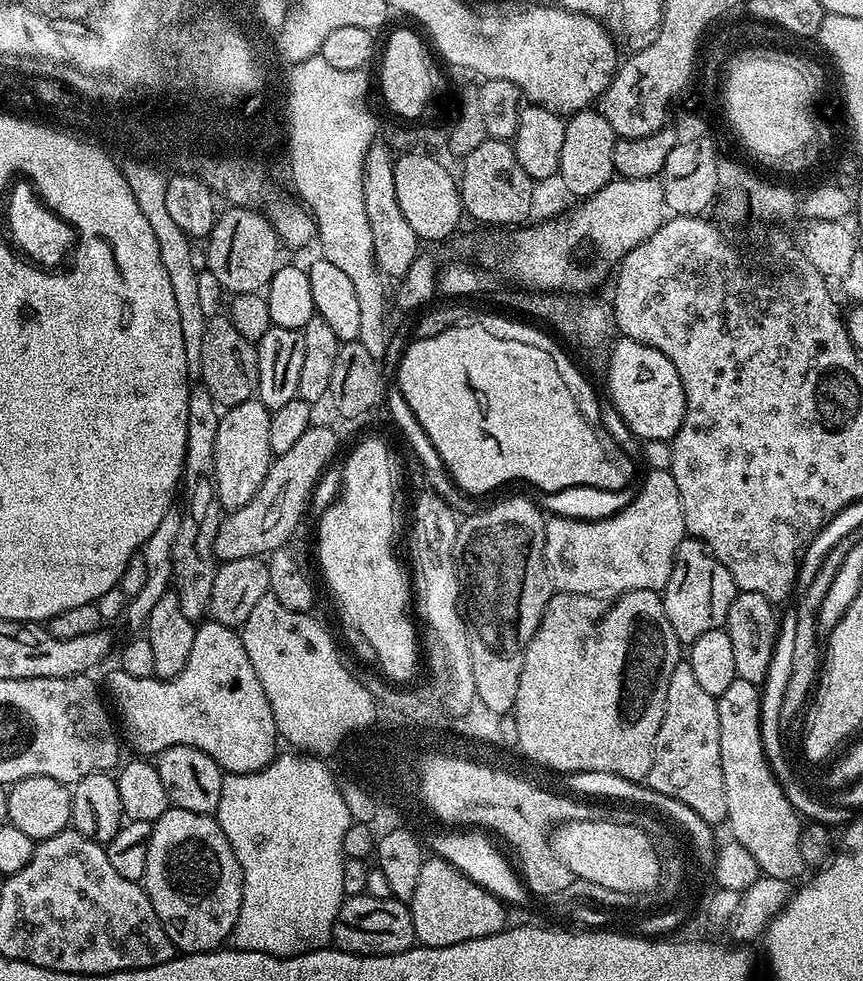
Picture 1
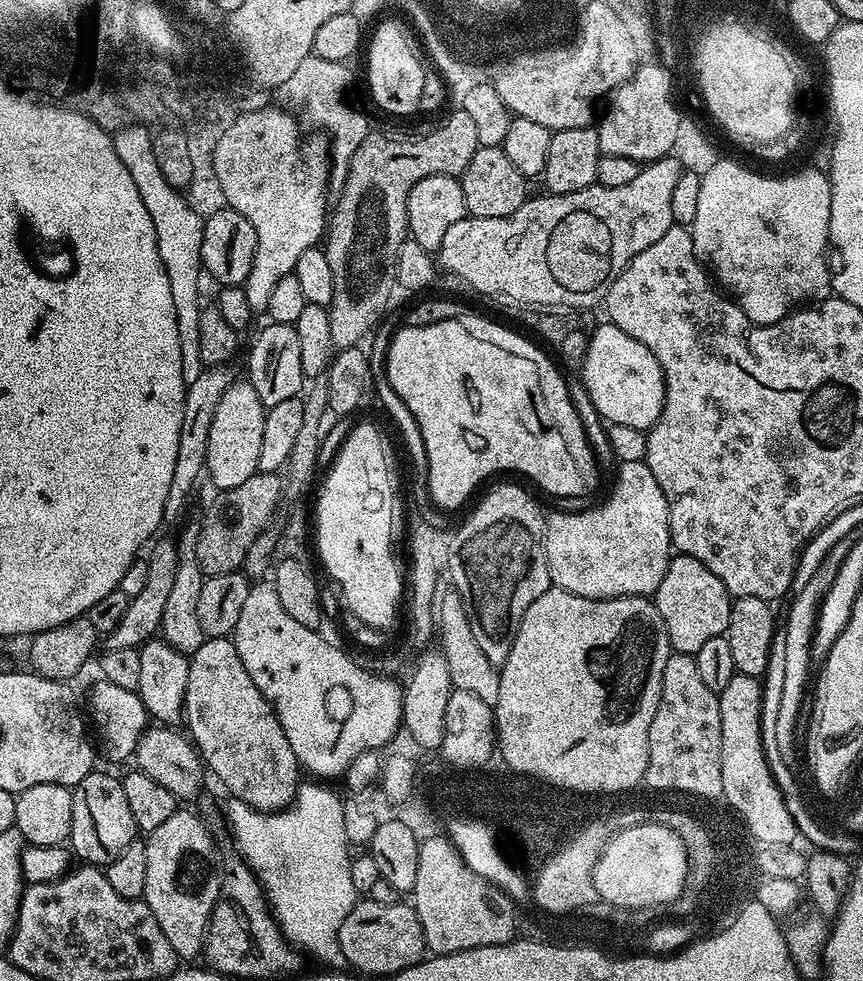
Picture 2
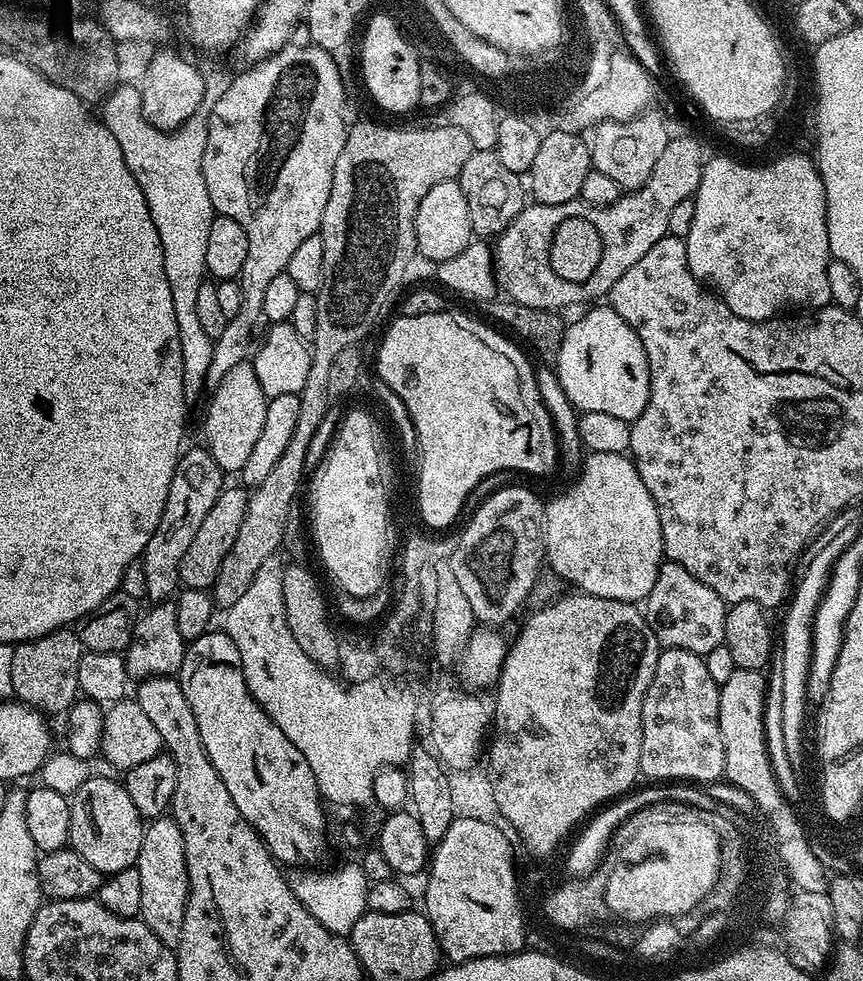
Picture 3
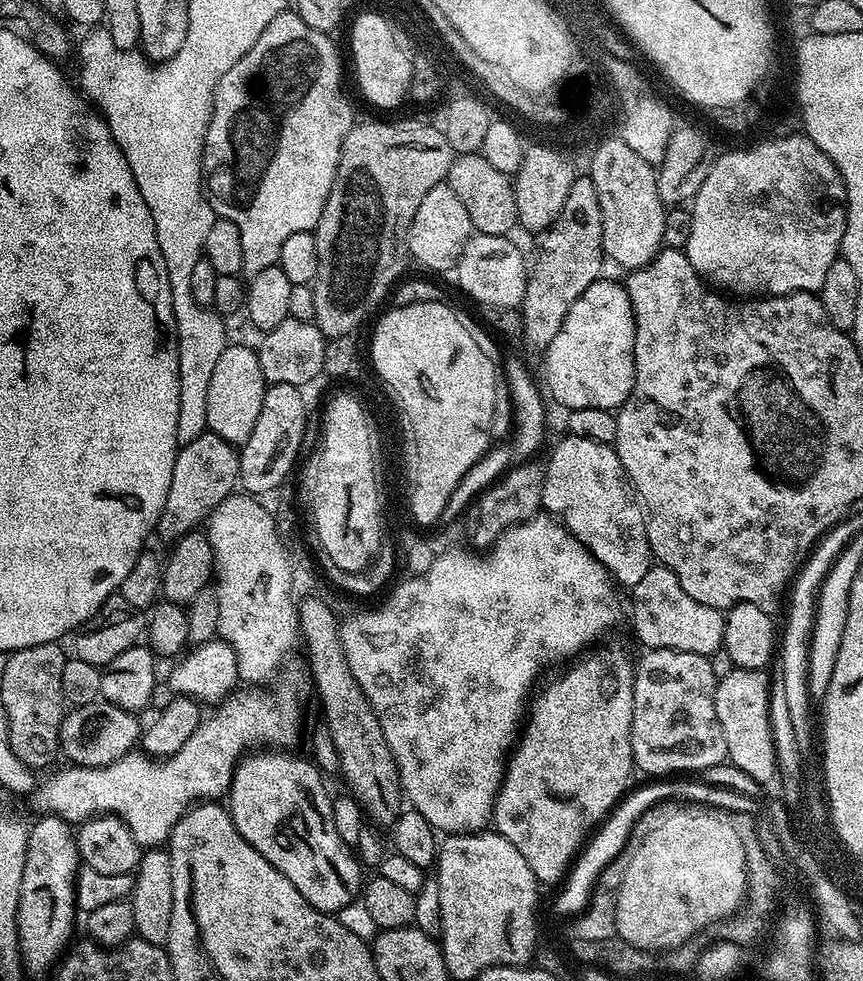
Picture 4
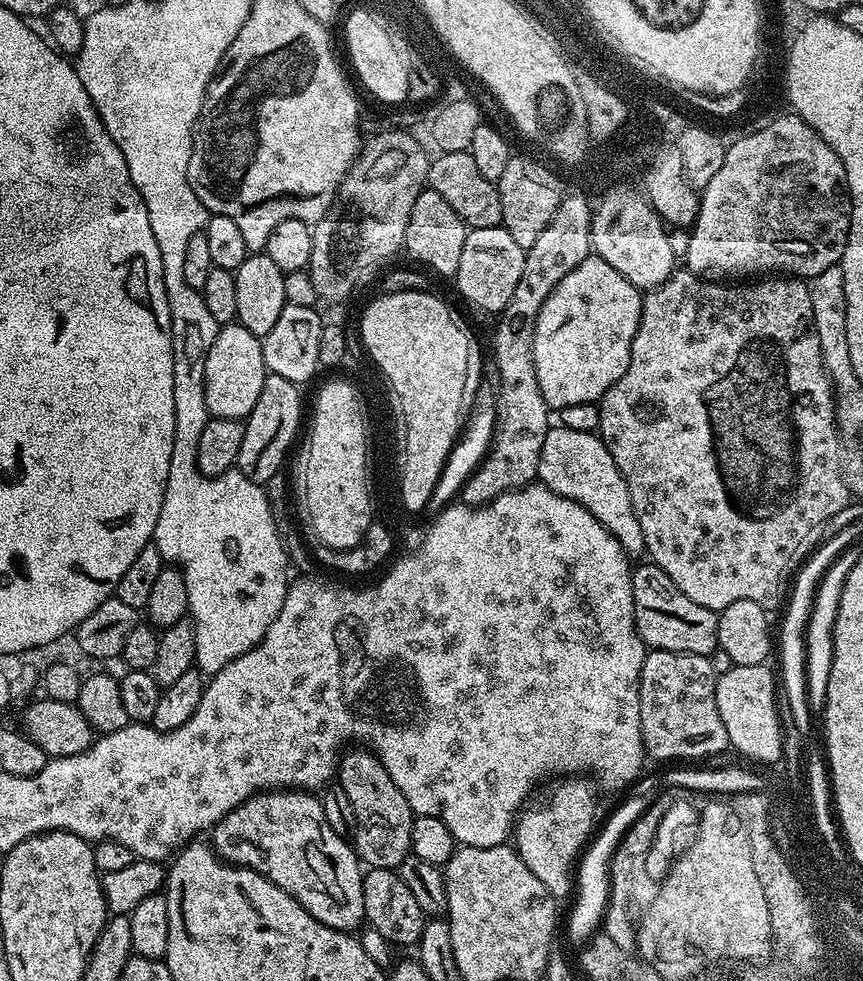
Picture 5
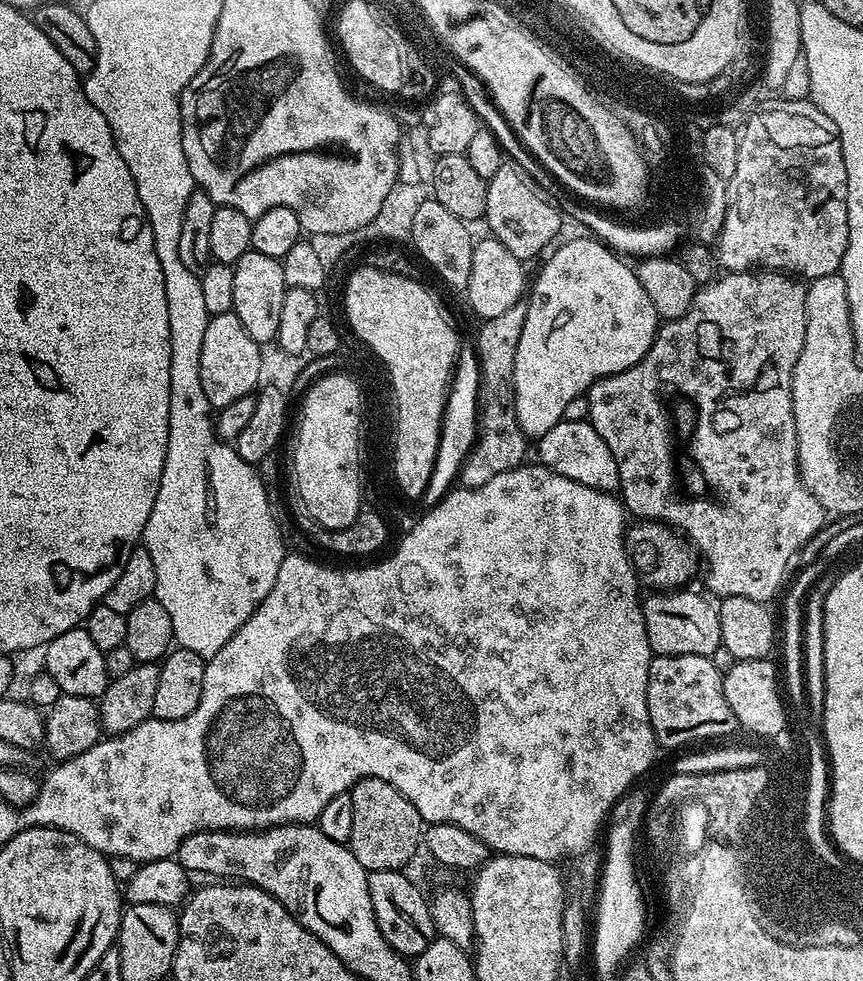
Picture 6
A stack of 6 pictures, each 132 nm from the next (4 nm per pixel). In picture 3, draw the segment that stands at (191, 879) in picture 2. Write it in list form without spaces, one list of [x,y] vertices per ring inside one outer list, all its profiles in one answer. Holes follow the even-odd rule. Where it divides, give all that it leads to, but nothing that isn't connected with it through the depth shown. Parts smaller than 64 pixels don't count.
[[[171,815],[153,819],[144,829],[142,850],[138,850],[135,865],[142,882],[142,906],[139,919],[144,921],[167,948],[175,949],[182,934],[182,918],[188,901],[188,871],[182,842],[182,830],[178,830]]]

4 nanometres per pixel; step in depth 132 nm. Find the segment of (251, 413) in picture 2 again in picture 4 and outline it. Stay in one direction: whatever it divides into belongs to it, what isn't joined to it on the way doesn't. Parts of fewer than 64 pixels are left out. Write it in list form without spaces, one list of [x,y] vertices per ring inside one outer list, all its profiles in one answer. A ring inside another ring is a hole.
[[[229,343],[222,350],[222,358],[218,358],[214,374],[210,377],[210,391],[206,393],[207,431],[218,434],[218,438],[228,444],[242,446],[258,423],[265,387],[259,351],[255,347],[247,348],[244,344]]]

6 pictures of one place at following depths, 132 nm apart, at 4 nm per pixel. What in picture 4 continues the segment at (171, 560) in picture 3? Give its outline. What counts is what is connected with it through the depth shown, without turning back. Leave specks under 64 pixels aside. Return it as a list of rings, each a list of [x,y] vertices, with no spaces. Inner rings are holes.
[[[204,431],[194,442],[176,453],[174,478],[166,494],[166,506],[160,515],[158,536],[175,542],[188,532],[197,531],[226,497],[237,491],[240,479],[240,453],[237,445],[228,444],[218,434]]]

